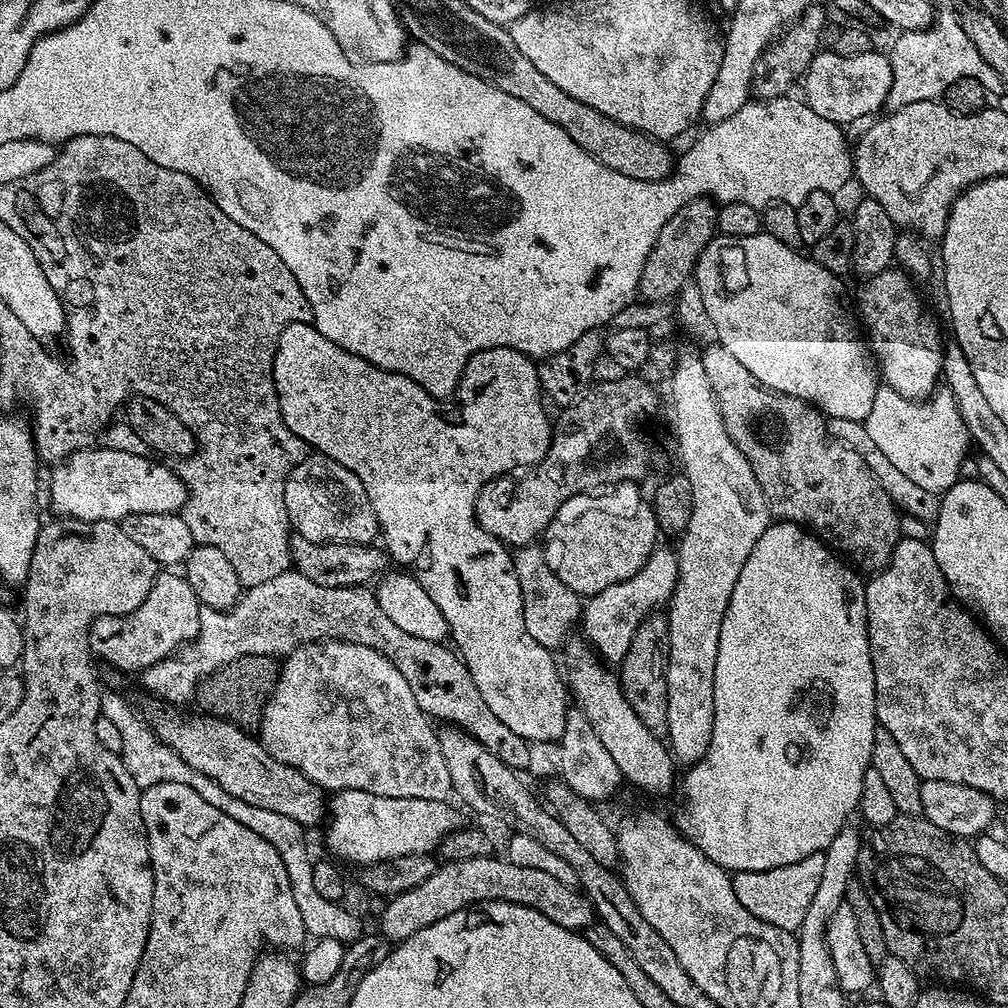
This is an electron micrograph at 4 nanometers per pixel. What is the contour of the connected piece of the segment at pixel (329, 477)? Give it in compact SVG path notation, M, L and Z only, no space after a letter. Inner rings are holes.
M309 454L284 479L284 505L295 535L310 542L372 544L381 535L374 506L362 482L346 466L319 454Z

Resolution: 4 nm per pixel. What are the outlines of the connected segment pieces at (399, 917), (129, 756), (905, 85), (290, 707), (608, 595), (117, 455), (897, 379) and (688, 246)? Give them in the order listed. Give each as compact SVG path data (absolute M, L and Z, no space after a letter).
M493 854L441 863L436 872L426 878L426 882L414 886L414 890L406 890L391 897L385 903L388 905L380 916L379 935L389 942L399 942L410 938L410 934L418 934L418 930L426 930L426 926L434 926L434 922L438 922L438 918L446 918L446 914L454 914L463 908L473 908L475 904L486 902L510 902L533 908L563 928L587 930L592 927L592 904L583 891L566 886L566 882L558 882L558 878L542 870L530 870L530 866L514 866L514 862L507 858L500 857L499 860L498 857Z
M105 691L100 698L100 710L110 722L115 722L118 730L122 733L122 750L119 755L122 757L126 770L134 778L134 782L140 789L154 786L158 782L182 782L190 785L210 806L218 806L234 822L242 822L242 826L250 826L254 834L266 838L270 846L278 850L286 870L290 874L290 886L294 890L294 900L298 902L298 910L302 910L302 920L308 931L308 936L321 940L322 938L334 938L340 940L345 946L354 943L365 935L364 924L348 908L340 908L337 901L330 898L322 898L318 894L318 889L314 887L314 856L308 853L308 840L306 830L294 818L286 818L286 814L278 814L274 810L262 810L258 806L250 806L222 790L210 778L198 774L198 770L191 768L188 763L170 746L166 746L158 739L152 725L148 723L143 715L140 716L128 705L128 700L124 696L119 696L116 692Z
M944 12L935 17L928 27L913 32L900 32L892 44L888 61L892 67L892 85L888 95L887 107L895 110L910 106L910 102L923 100L939 101L944 92L958 78L974 78L990 94L1001 91L998 74L978 54L974 42L966 34L961 17L952 12Z
M313 640L283 657L280 677L260 719L258 739L275 760L294 766L332 794L366 790L386 798L448 800L453 795L450 770L446 770L440 738L431 723L428 713L418 706L410 682L378 650L345 640Z
M657 546L646 558L646 566L634 574L634 578L626 578L626 582L614 582L614 586L606 586L598 594L587 597L582 604L583 639L591 644L601 661L609 665L619 665L630 650L630 642L634 642L634 634L638 626L647 616L663 609L672 599L678 582L678 564L680 557L664 546Z
M93 446L91 448L84 448L80 452L76 452L72 456L69 456L67 460L60 461L51 469L52 471L52 508L53 513L59 514L64 518L71 518L73 520L114 520L122 522L127 516L133 514L170 514L171 512L179 513L183 509L184 504L188 501L188 488L184 483L180 481L179 475L175 471L172 472L167 468L167 463L161 462L159 459L151 458L148 460L147 455L139 456L138 454L130 454L129 452L123 452L122 450L110 450L103 446Z
M896 266L887 268L882 274L867 277L863 283L860 288L858 320L866 333L867 343L870 345L883 383L889 388L898 390L898 394L902 394L907 400L927 400L937 391L942 380L943 347L940 332L936 329L935 322L928 317L928 312L924 309L919 294L916 293L917 285L907 272Z
M700 197L682 206L673 218L665 220L657 229L655 244L647 255L642 278L639 279L639 295L645 301L673 299L674 294L687 281L691 281L702 250L717 233L717 214L715 201L709 197Z

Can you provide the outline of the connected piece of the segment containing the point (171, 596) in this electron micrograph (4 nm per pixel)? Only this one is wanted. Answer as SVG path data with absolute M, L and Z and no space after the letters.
M176 570L157 575L146 602L125 616L103 616L88 628L91 651L108 664L124 672L140 674L148 667L173 655L185 642L190 642L200 633L202 605L194 594L190 582Z

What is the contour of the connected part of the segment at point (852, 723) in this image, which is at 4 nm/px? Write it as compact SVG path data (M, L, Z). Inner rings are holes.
M783 522L769 523L762 538L754 542L754 550L750 550L750 558L746 558L746 566L742 566L742 574L738 574L738 582L734 582L734 594L730 594L730 606L726 606L726 618L722 618L722 634L718 634L718 662L714 662L714 734L704 757L682 776L686 835L706 858L727 868L729 873L790 866L790 862L802 862L802 858L810 858L810 854L823 852L859 809L862 778L872 763L874 734L878 727L864 585L861 573L845 563L819 536L799 524Z

